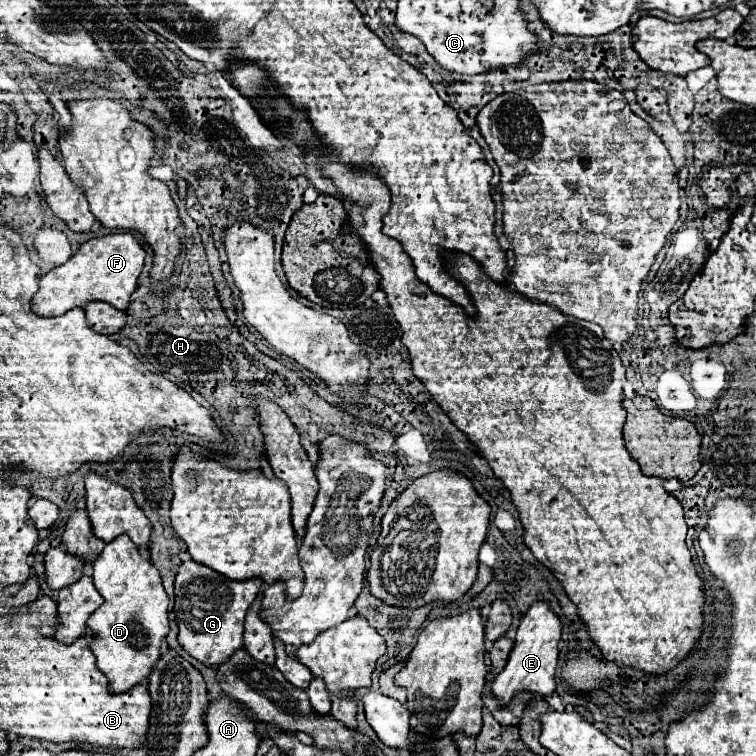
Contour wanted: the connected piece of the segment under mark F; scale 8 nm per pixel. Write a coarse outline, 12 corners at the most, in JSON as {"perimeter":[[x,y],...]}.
{"perimeter":[[128,232],[84,242],[42,276],[38,316],[92,300],[126,310],[146,252]]}

